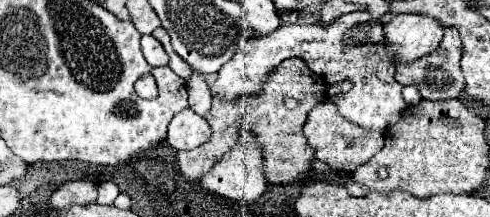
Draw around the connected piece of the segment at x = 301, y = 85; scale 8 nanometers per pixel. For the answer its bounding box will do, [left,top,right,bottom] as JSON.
[177,57,327,185]

